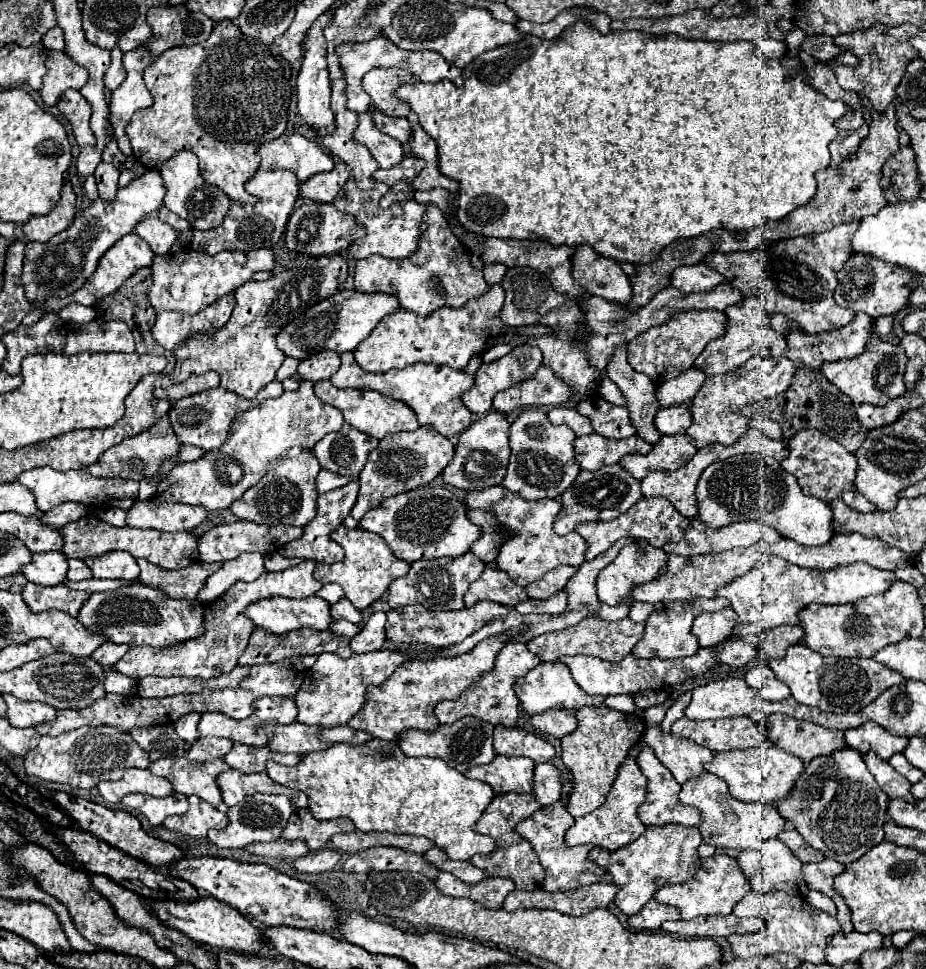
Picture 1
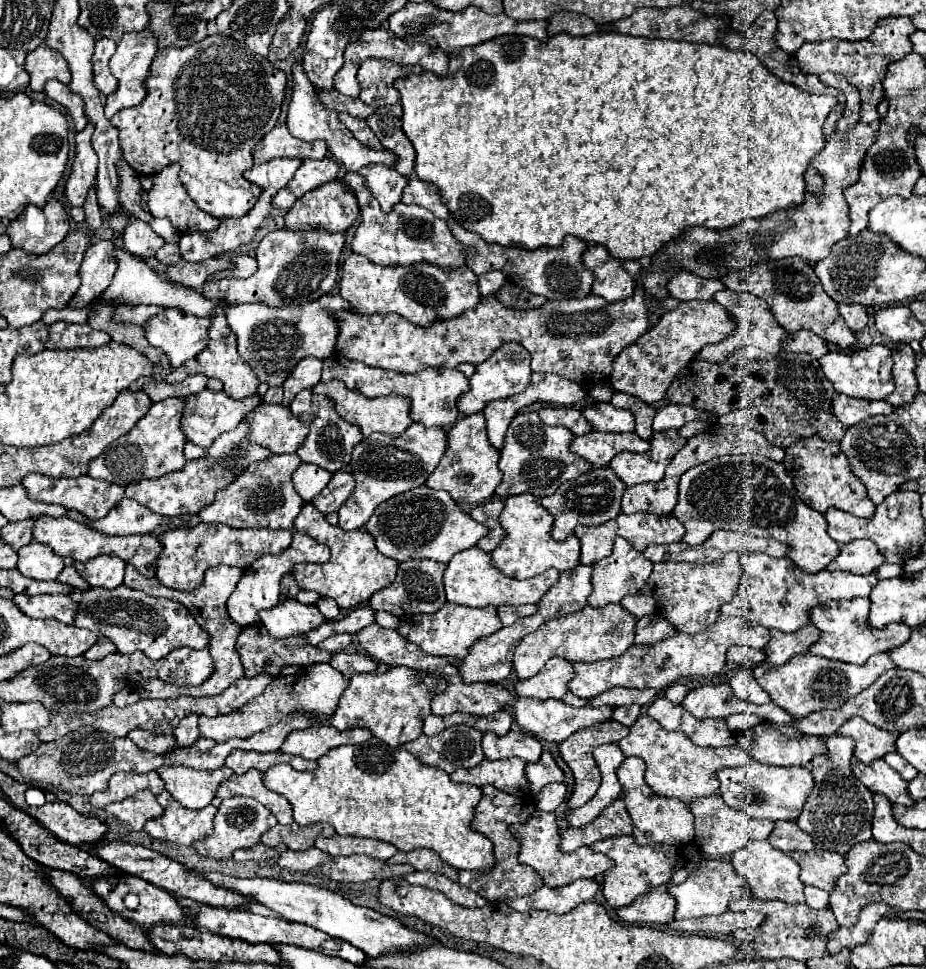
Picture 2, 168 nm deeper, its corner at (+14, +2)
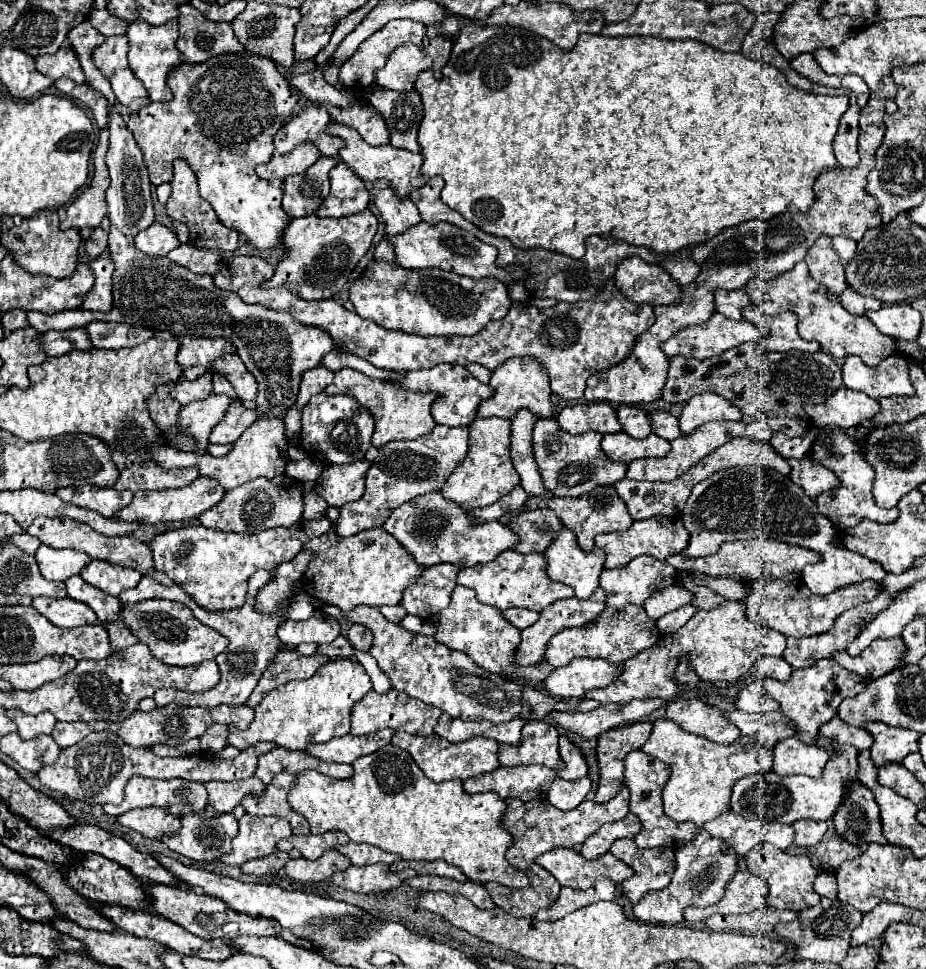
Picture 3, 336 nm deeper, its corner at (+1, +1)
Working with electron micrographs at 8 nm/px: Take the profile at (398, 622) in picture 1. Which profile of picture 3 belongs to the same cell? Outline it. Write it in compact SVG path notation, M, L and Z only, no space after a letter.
M457 585L451 595L451 603L447 609L443 609L437 619L435 619L435 639L443 643L449 649L465 651L479 667L499 673L503 677L511 679L521 679L521 681L531 681L531 683L543 683L547 675L553 671L553 667L547 661L541 661L539 665L527 665L519 667L515 665L515 651L521 643L521 631L515 629L515 625L503 621L501 611L491 609L489 605L481 605L475 599L475 591Z

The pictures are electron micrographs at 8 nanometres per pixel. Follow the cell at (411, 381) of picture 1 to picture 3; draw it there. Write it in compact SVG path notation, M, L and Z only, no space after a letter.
M447 363L435 365L435 367L425 369L425 371L409 371L407 377L403 377L403 381L397 381L397 385L411 389L411 391L435 391L435 393L439 393L441 397L433 405L433 419L439 425L447 425L447 427L459 427L459 425L473 423L473 419L477 417L477 409L479 409L481 401L485 401L487 397L491 397L495 393L489 385L475 381L475 377L471 377L471 373L467 373L465 367L447 365Z

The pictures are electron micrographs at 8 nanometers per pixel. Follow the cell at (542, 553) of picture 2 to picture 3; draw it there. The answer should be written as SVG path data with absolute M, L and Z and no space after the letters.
M563 529L543 555L549 561L549 577L573 587L575 597L589 599L599 587L599 575L605 563L603 549L595 547L591 553L583 553L577 545L575 533L569 533L569 529Z

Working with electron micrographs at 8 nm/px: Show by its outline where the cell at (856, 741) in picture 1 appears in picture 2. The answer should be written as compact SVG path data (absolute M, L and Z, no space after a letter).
M850 718L846 724L842 724L838 734L848 736L856 742L854 756L864 764L882 758L886 752L894 752L894 742L898 738L898 734L878 730L872 724L866 724L864 720L858 718Z

